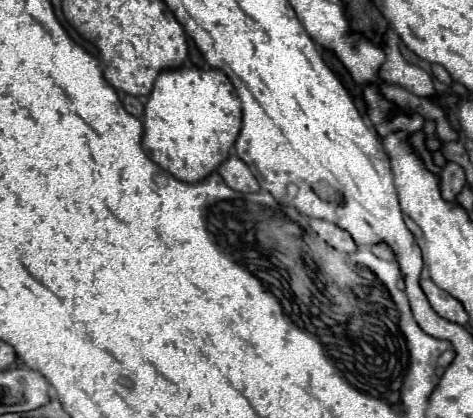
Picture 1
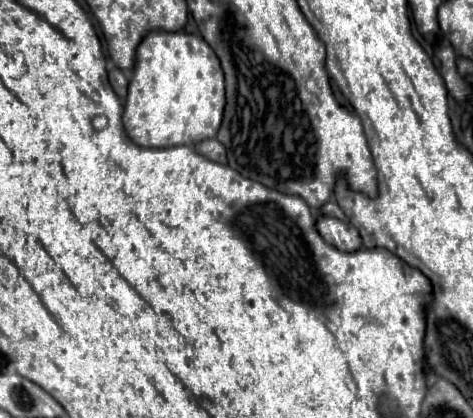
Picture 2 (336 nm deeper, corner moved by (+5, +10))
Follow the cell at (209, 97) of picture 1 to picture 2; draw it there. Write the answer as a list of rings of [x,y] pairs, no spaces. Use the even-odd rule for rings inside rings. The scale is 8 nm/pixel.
[[[149,32],[137,48],[137,62],[129,82],[129,94],[123,114],[125,132],[139,146],[167,148],[167,146],[195,146],[201,140],[215,138],[223,120],[225,108],[225,80],[217,54],[209,44],[185,32]]]

